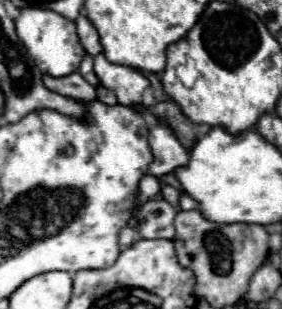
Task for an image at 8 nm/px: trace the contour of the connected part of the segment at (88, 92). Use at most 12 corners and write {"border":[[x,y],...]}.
{"border":[[77,72],[43,76],[43,84],[67,98],[95,100],[95,88]]}

